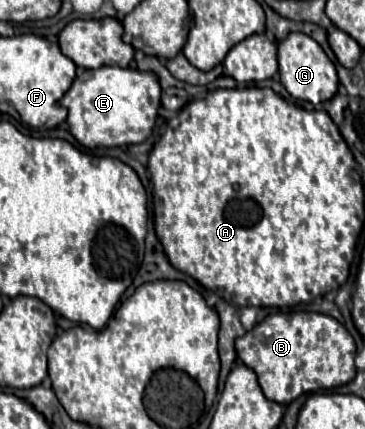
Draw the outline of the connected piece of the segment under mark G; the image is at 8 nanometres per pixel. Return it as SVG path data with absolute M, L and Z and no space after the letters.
M301 32L289 34L285 40L279 42L277 56L279 56L279 80L293 98L307 100L317 106L335 96L337 86L339 86L335 64L327 58L323 48L313 38L309 38L307 34L301 34Z

